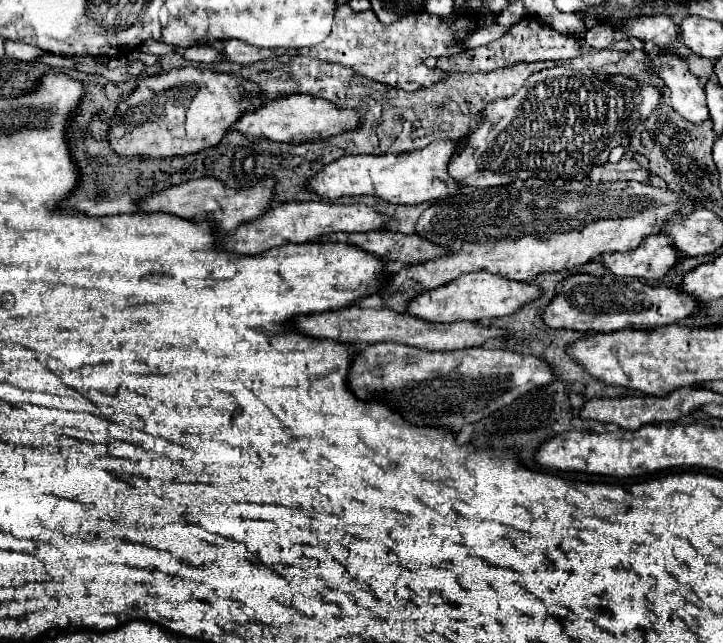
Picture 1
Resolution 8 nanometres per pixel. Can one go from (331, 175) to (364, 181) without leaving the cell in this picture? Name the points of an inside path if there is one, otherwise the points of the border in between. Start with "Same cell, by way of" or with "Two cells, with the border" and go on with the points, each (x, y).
Same cell, by way of (347, 173)

